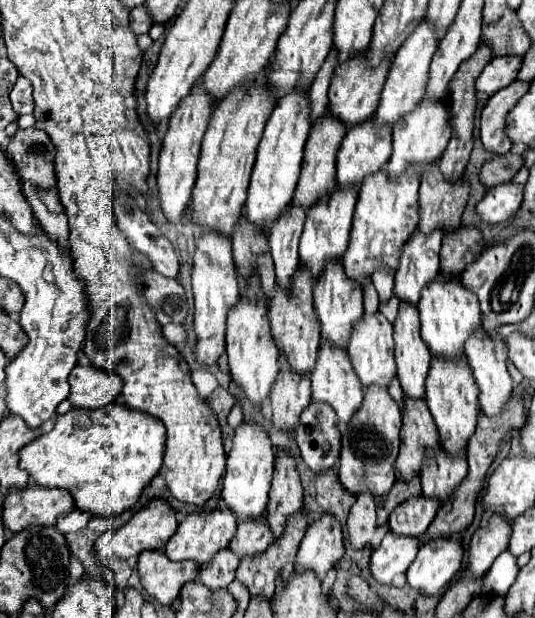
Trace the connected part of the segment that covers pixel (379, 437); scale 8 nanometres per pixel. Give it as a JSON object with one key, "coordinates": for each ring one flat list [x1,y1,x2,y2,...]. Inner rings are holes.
{"coordinates":[[369,385,357,413,341,427,341,457,339,457,339,481,341,485,359,495,385,495,395,483,393,463,399,455,399,429,401,429,401,409,391,399,391,395,377,387]]}

